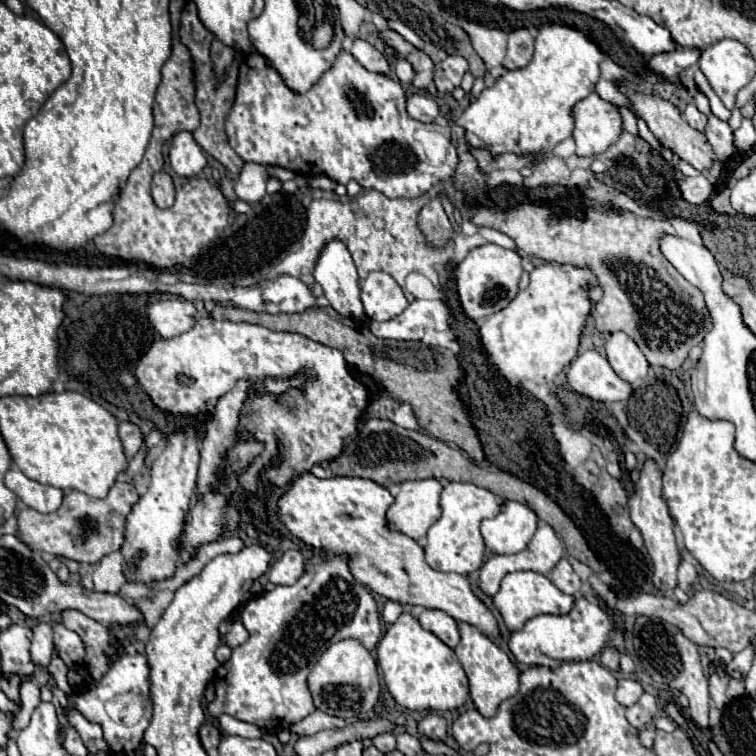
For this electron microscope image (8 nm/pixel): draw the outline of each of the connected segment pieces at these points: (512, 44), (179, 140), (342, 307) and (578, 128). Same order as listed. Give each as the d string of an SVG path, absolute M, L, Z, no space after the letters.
M518 29L508 35L508 51L502 61L502 67L514 71L518 67L526 67L534 55L534 39L528 29Z
M178 131L170 143L170 165L182 177L196 177L206 165L206 153L190 131Z
M332 239L322 247L314 279L322 285L324 297L340 315L350 319L364 317L356 265L348 247L340 239Z
M596 93L572 107L576 155L588 157L606 151L622 133L622 119L614 105L602 101Z

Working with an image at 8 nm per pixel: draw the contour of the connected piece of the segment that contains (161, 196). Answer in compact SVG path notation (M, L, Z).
M158 171L152 179L152 197L160 209L174 205L174 183L166 171Z

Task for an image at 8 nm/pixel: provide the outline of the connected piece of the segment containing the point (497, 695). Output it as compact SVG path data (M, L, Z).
M458 623L460 627L460 643L458 647L454 649L456 657L460 659L466 675L468 675L468 681L470 681L470 697L478 709L478 713L482 717L490 717L494 715L494 711L498 709L498 705L508 699L510 695L516 695L518 693L518 667L510 661L510 657L498 649L494 645L492 639L488 639L484 633L480 633L474 625L470 623Z

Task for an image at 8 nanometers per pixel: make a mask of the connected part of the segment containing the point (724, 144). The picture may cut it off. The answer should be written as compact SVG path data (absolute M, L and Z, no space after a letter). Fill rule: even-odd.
M710 115L704 135L708 143L712 145L718 161L728 161L734 155L734 137L732 137L732 129L728 127L728 123Z

